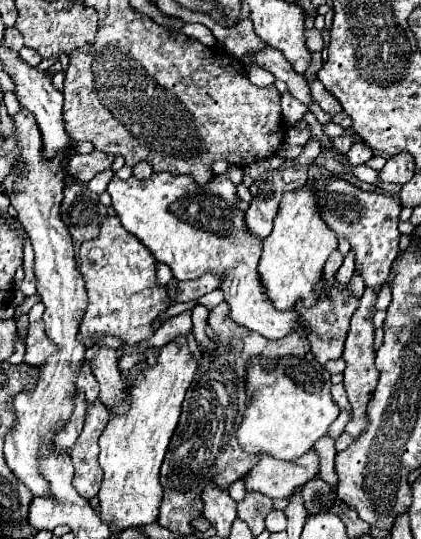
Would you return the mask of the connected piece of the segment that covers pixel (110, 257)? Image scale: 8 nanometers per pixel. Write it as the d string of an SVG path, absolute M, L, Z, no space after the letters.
M107 216L97 238L81 244L77 262L89 296L79 328L83 338L95 332L105 332L109 336L123 338L123 344L127 346L135 346L161 326L157 316L171 302L165 288L157 284L153 254L149 254L149 250L145 250L145 246L141 246L141 242L137 242L137 238L133 238L133 234L121 226L117 216Z

